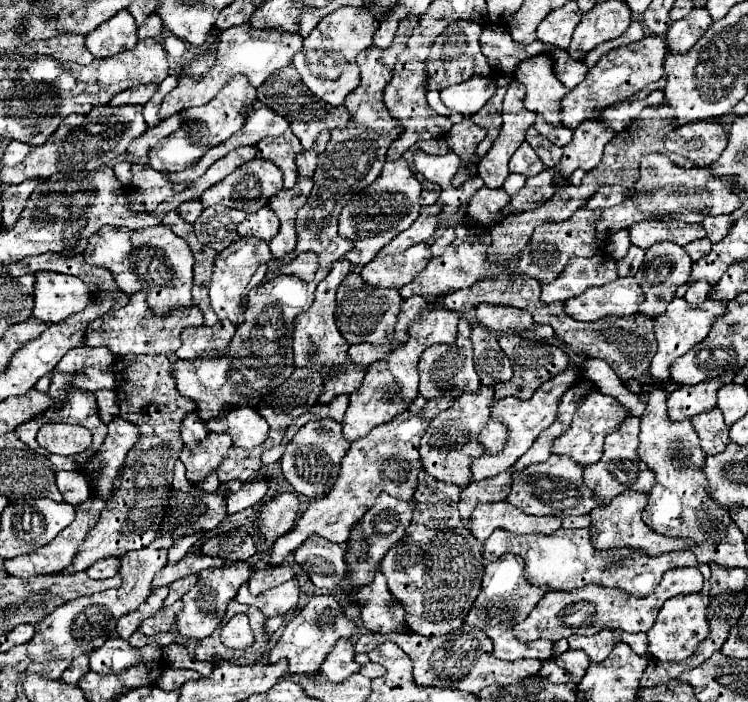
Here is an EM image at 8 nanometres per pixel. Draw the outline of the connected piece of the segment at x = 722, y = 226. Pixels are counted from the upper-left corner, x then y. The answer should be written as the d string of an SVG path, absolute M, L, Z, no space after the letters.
M714 216L714 218L706 218L702 222L704 230L706 230L706 236L712 240L712 242L718 242L726 230L730 230L730 222L728 222L728 216Z

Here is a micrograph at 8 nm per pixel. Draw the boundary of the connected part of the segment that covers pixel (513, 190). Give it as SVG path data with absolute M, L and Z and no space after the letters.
M510 174L508 178L506 178L506 182L504 182L504 190L510 194L510 196L514 196L514 194L518 194L518 190L526 184L526 176L524 174Z

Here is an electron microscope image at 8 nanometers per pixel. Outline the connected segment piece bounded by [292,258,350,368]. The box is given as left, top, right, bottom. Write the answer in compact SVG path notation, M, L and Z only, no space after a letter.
M344 258L338 260L334 264L334 268L330 270L330 274L318 284L316 288L316 298L314 304L310 306L308 312L300 314L294 320L294 364L296 366L306 366L306 364L314 364L314 366L334 366L334 364L344 364L346 362L346 352L348 352L348 342L342 338L342 334L336 328L334 322L334 310L336 310L336 290L340 286L340 282L350 274L350 262L346 262Z

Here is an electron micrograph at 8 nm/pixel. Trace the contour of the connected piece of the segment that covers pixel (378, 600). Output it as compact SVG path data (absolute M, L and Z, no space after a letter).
M376 570L374 580L362 588L350 588L350 596L360 604L364 626L374 634L410 632L404 620L404 606L390 594L386 576Z

